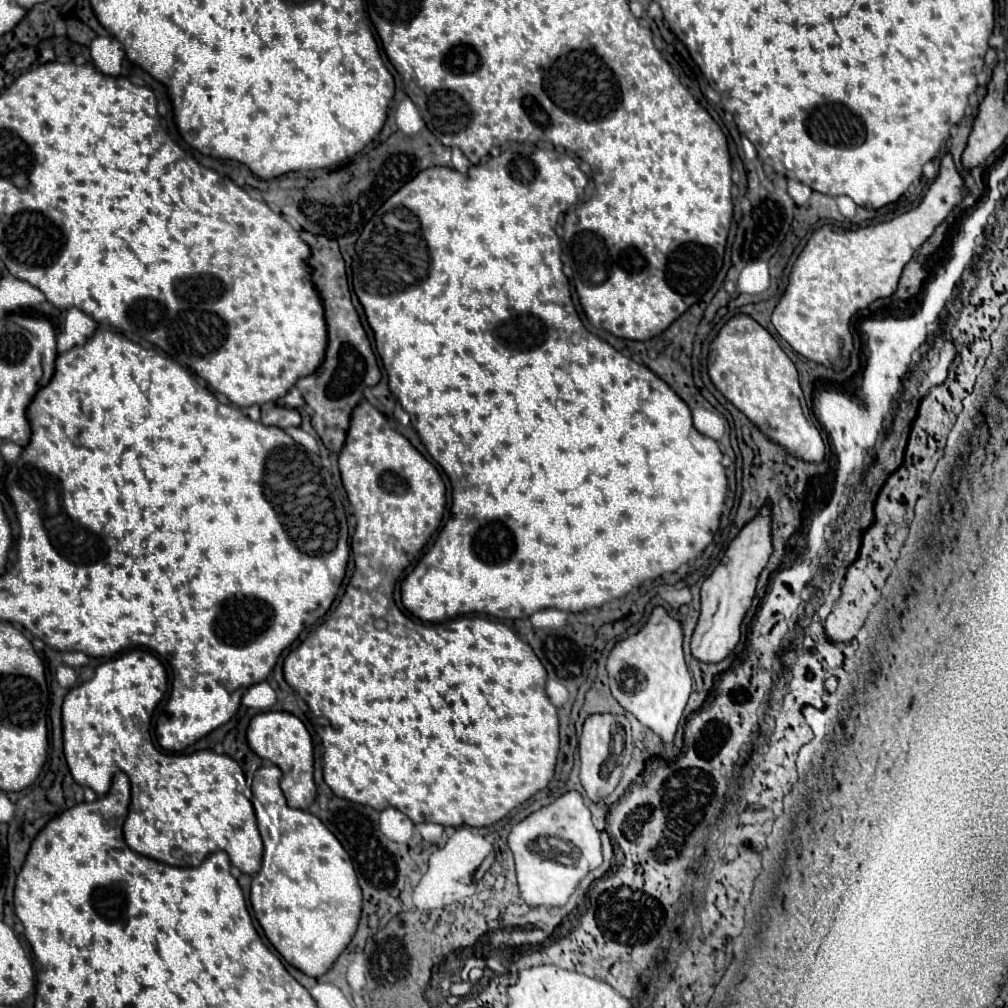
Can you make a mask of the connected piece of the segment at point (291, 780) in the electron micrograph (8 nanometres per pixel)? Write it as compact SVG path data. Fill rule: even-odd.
M261 712L253 716L247 728L247 742L251 750L281 768L281 788L291 808L307 810L315 800L315 784L313 784L313 744L305 724L289 714L289 712Z

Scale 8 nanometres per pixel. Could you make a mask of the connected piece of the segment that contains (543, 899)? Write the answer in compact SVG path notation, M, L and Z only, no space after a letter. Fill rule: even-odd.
M569 790L563 796L559 796L555 802L549 806L539 808L525 820L513 826L507 844L515 856L515 866L517 866L517 882L521 890L521 898L529 906L563 906L571 892L577 888L579 880L589 872L595 870L601 862L601 842L599 842L599 832L593 826L591 812L583 800L583 796L577 790Z

